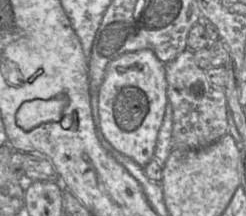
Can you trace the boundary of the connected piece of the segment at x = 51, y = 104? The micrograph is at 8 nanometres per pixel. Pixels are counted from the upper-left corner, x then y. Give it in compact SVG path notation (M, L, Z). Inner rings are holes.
M58 94L48 100L34 99L24 102L16 113L16 123L25 131L46 122L60 122L63 109L67 105L67 97Z

